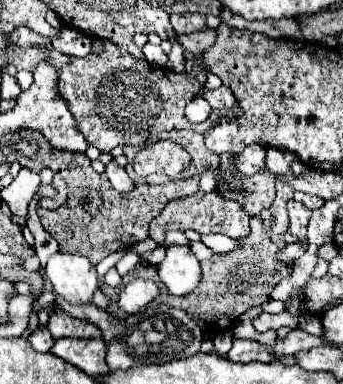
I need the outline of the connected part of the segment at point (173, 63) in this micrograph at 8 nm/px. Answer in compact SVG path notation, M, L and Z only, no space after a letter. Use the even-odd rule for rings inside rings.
M176 40L171 41L171 43L172 49L170 53L167 55L168 61L165 67L175 71L176 73L181 73L184 71L185 67L184 50Z

